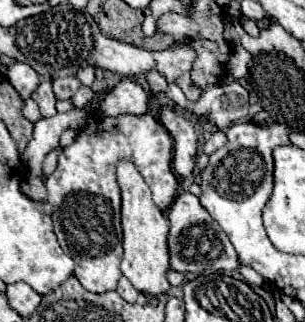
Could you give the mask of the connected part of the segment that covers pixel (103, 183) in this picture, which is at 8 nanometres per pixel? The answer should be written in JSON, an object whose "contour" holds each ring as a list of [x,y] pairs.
{"contour":[[[91,112],[73,144],[61,150],[57,168],[45,184],[47,202],[55,208],[53,226],[57,240],[63,252],[75,260],[77,266],[73,274],[77,280],[95,294],[115,290],[121,278],[121,188],[115,176],[121,160],[131,160],[135,164],[151,186],[155,204],[167,212],[179,190],[179,178],[171,166],[173,138],[151,114],[103,116]]]}

